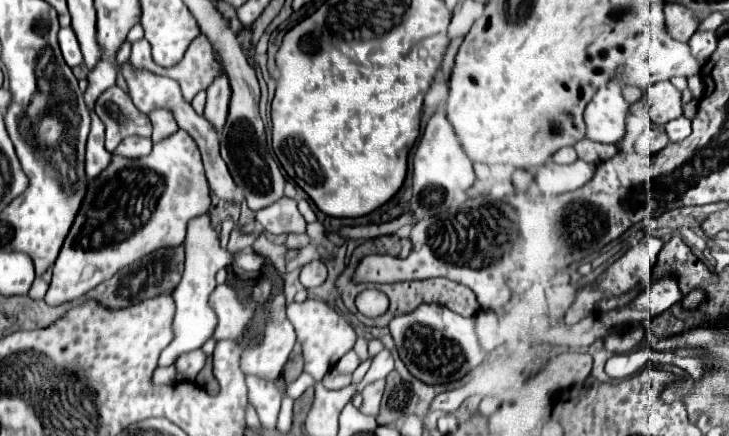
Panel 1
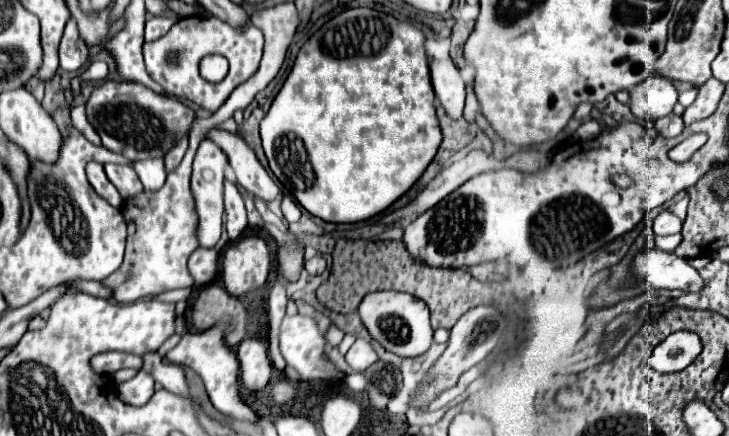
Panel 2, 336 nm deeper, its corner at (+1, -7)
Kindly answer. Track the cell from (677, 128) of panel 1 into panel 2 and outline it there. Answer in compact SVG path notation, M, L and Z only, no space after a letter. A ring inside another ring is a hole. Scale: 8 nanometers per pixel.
M670 113L670 115L662 117L662 119L658 119L658 121L654 123L654 127L656 127L656 131L658 131L662 137L676 137L676 135L682 133L684 121L682 121L680 115Z

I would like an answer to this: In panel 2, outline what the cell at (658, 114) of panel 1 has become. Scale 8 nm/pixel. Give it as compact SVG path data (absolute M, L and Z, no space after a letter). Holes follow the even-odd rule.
M650 75L630 91L630 111L640 119L656 121L672 113L676 99L678 93L668 77Z

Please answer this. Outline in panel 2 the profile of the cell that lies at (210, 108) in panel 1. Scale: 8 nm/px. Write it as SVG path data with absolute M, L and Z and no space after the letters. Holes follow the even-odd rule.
M204 139L198 147L198 153L194 157L194 171L192 171L192 193L196 199L196 211L200 217L200 225L198 225L198 241L200 247L214 247L220 239L220 231L222 231L222 213L224 213L224 205L222 205L222 185L224 185L224 169L226 169L228 161L226 155L222 153L222 149L218 145L214 145L212 141Z

